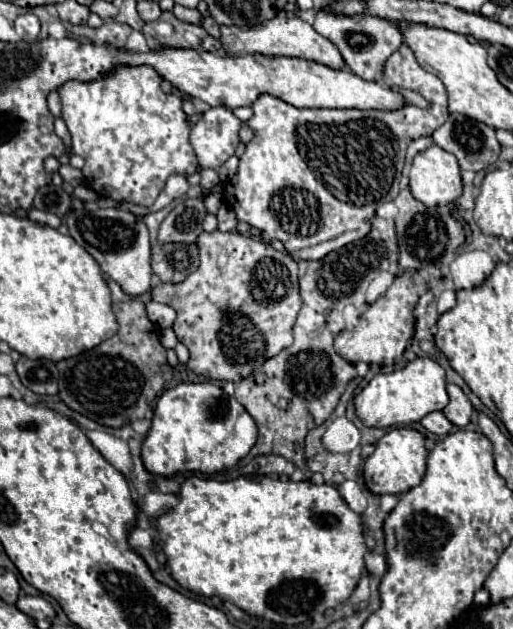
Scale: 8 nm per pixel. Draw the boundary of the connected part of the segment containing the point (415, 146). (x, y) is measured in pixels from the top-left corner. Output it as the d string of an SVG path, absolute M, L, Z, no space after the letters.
M422 136L416 140L413 140L408 146L406 161L411 163L417 153L429 148L432 144L433 140L431 136Z

